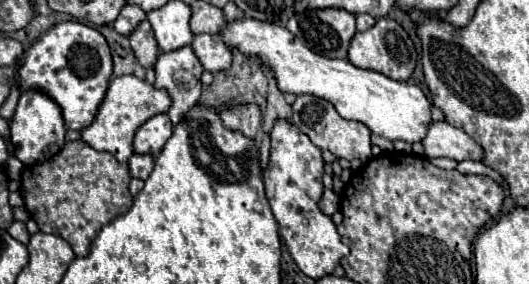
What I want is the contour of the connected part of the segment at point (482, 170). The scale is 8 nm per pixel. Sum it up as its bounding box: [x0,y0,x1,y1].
[456,160,502,182]

